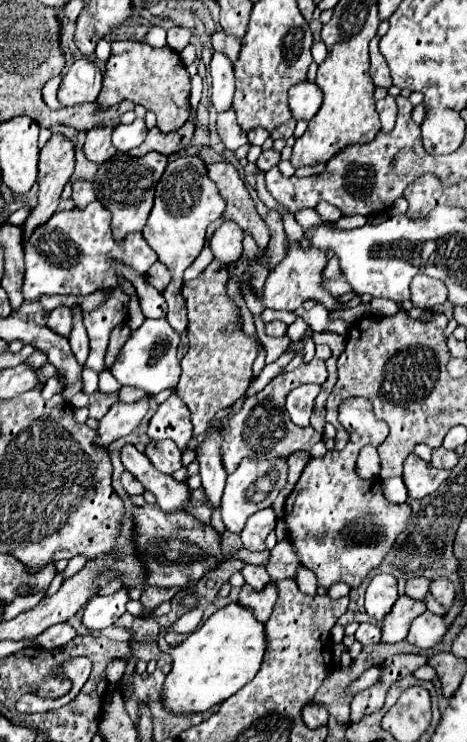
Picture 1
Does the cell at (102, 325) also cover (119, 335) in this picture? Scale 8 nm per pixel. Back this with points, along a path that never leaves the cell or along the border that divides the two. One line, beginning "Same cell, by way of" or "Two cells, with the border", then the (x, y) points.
Two cells, with the border (105, 368), (105, 356), (109, 345), (110, 333), (112, 332), (112, 329), (116, 327), (116, 325), (122, 324), (123, 322), (126, 323)

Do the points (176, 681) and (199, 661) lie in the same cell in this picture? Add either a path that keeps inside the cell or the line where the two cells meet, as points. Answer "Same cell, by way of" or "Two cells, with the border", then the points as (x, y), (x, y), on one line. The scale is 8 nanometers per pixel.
Same cell, by way of (187, 673)

